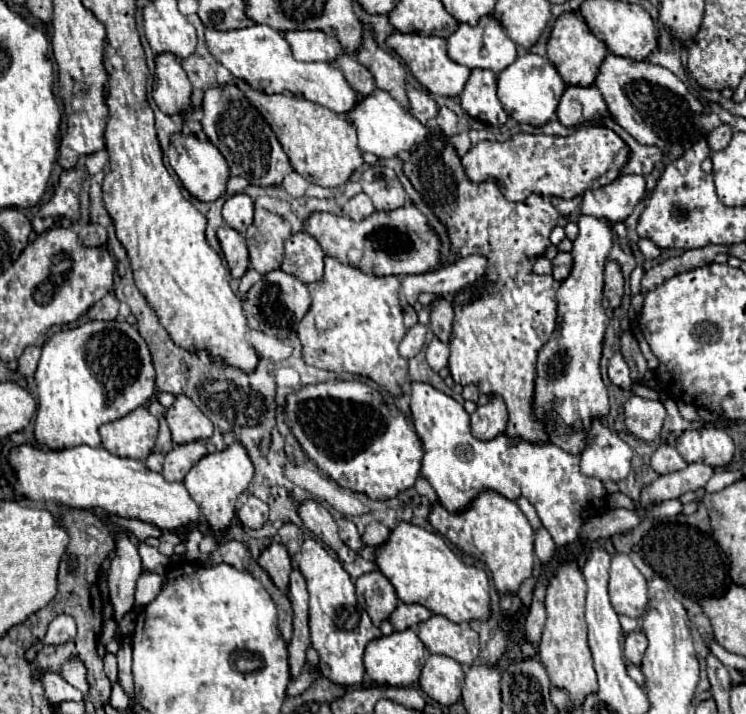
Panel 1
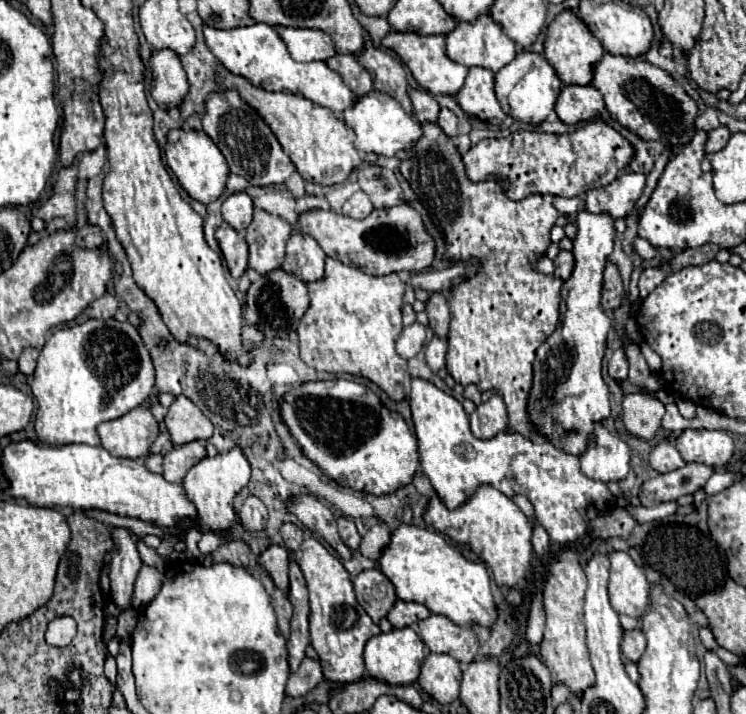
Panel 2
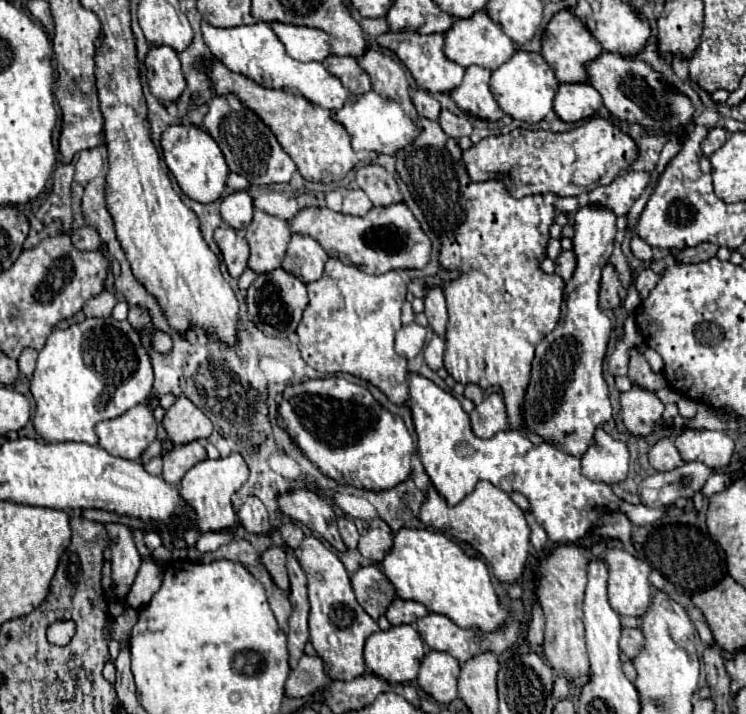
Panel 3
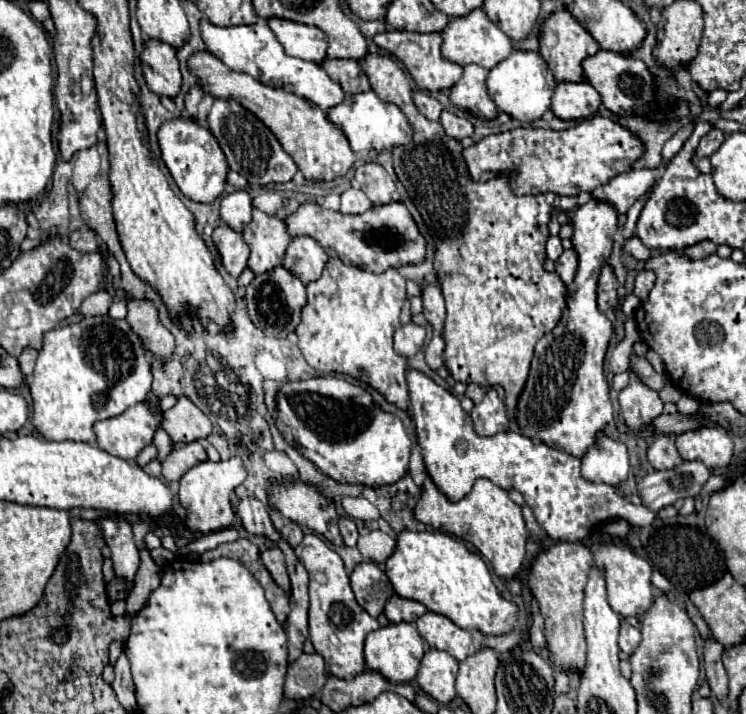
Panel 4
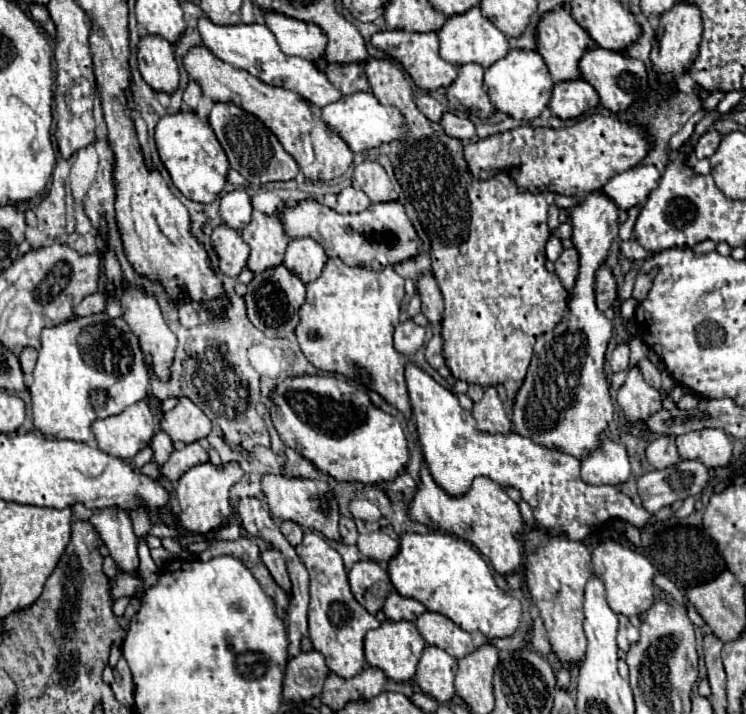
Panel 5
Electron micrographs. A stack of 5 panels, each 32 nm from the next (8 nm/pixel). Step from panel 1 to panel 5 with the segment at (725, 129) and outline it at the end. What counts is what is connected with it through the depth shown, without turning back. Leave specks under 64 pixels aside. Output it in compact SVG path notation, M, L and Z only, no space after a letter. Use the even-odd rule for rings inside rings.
M710 128L706 134L700 136L700 140L698 140L696 146L694 146L696 158L700 158L700 160L702 160L702 158L710 158L710 156L716 152L720 140L722 140L722 136L720 136L714 128Z

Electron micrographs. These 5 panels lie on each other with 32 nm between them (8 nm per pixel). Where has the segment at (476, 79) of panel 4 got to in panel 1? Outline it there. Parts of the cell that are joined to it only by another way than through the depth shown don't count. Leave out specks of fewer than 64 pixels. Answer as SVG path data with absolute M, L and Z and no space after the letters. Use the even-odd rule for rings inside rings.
M474 68L458 98L462 110L472 118L482 120L484 124L498 128L508 118L496 96L496 74L492 70Z

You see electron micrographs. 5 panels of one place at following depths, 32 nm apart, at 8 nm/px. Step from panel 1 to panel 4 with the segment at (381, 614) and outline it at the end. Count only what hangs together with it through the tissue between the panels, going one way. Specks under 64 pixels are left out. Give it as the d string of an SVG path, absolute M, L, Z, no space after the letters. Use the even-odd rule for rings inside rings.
M362 562L350 574L352 592L358 604L376 618L388 600L394 594L394 588L386 576L386 572L376 562Z

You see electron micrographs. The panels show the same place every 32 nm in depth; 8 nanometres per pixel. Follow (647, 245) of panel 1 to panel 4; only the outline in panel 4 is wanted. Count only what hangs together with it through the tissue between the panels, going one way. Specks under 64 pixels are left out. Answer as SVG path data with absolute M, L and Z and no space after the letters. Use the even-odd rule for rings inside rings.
M636 236L630 238L630 240L626 240L624 250L626 250L630 256L634 256L636 260L648 260L648 258L650 258L650 250L648 250Z

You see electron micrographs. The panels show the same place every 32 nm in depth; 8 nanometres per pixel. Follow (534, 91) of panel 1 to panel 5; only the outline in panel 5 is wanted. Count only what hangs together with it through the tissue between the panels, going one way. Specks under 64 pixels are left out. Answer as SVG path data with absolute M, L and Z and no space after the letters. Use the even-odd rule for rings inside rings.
M512 48L506 58L494 62L494 66L486 68L484 74L484 90L490 96L490 102L496 110L516 118L516 120L532 120L540 116L540 112L548 106L552 94L552 78L536 50L516 50Z

